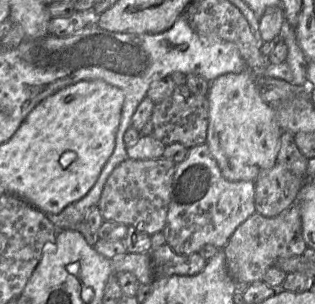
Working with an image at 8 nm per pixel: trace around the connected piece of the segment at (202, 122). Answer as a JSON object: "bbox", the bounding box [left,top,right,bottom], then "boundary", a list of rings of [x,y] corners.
{"bbox":[140,94,208,149],"boundary":[[[191,94],[188,98],[170,96],[154,105],[150,119],[140,132],[141,135],[152,136],[160,140],[166,146],[178,142],[190,149],[206,143],[208,122],[208,95]]]}

